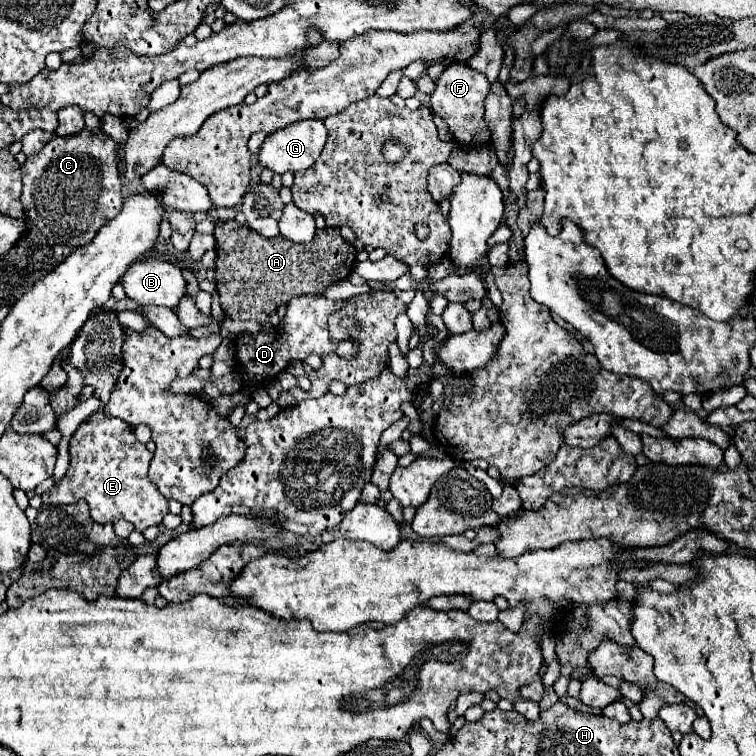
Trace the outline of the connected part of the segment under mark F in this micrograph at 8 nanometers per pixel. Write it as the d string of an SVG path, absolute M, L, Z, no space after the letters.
M451 63L445 67L441 77L435 81L435 91L431 93L431 107L435 113L439 113L453 133L455 141L461 147L477 147L477 145L489 145L489 129L483 119L485 113L485 97L489 93L491 83L483 73L473 71L469 65L463 63Z

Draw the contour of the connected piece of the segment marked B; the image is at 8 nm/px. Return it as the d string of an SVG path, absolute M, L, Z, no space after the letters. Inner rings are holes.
M159 259L133 263L121 279L129 299L139 305L177 307L187 295L187 279L183 271Z

